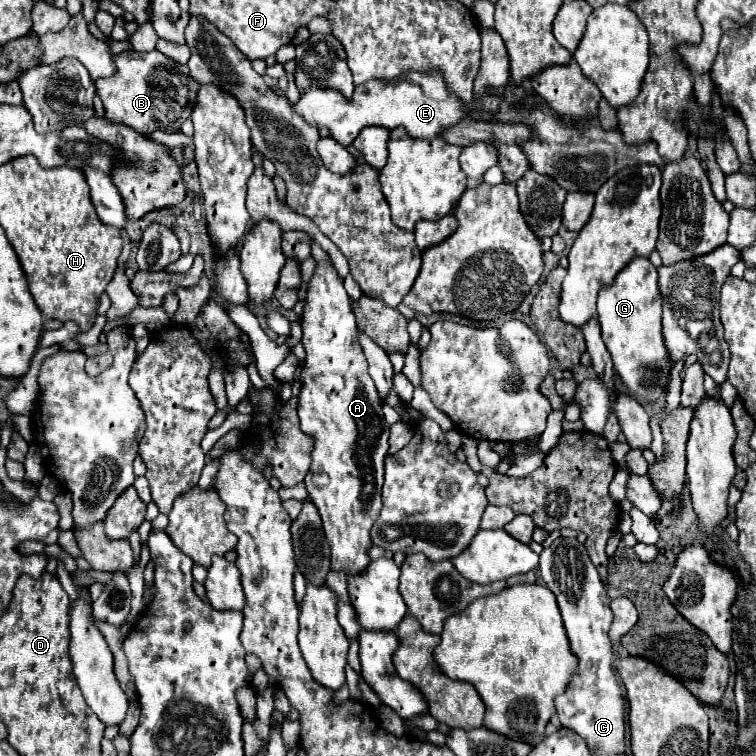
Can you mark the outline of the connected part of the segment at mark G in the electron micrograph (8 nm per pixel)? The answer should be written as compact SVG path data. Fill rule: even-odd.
M634 258L616 276L612 286L604 288L598 296L598 324L602 340L612 356L614 370L622 378L630 396L648 404L664 398L672 370L662 338L662 300L658 272L648 258Z

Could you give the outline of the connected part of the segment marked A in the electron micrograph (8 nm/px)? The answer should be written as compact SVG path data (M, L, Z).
M318 262L314 274L308 282L306 298L302 312L302 346L306 350L304 366L298 374L302 390L298 394L298 418L300 430L308 436L314 436L312 448L312 466L306 474L308 500L316 504L326 542L332 550L332 570L342 570L346 574L360 574L370 558L366 550L372 546L370 528L382 510L382 482L384 482L384 458L388 454L388 430L384 422L382 404L376 394L376 386L368 374L368 362L364 358L362 346L358 342L356 316L352 314L352 300L344 290L344 280L338 276L336 268L330 262Z

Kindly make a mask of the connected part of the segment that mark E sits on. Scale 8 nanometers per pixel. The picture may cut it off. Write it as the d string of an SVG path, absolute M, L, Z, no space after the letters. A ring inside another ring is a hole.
M406 72L394 80L368 80L356 86L350 100L346 100L338 90L308 88L300 94L294 110L316 128L330 128L334 140L342 146L350 146L366 126L382 126L388 130L402 126L414 138L436 138L442 128L454 126L460 122L460 118L466 116L460 100L446 90L440 76L440 72Z

